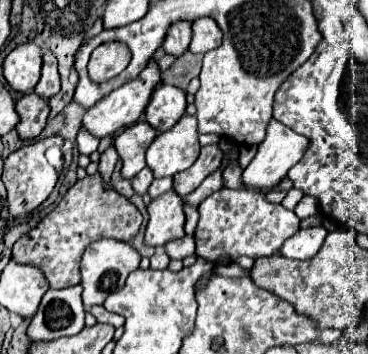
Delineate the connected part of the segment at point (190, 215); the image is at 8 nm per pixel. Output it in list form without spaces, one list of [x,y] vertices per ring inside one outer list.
[[[185,203],[183,209],[185,209],[185,233],[187,233],[187,235],[193,235],[193,233],[195,233],[195,225],[197,225],[197,217],[199,217],[197,207]]]

